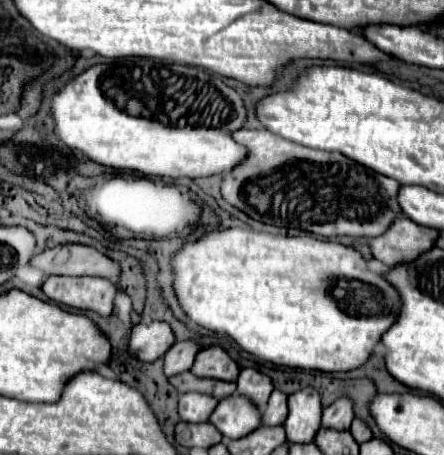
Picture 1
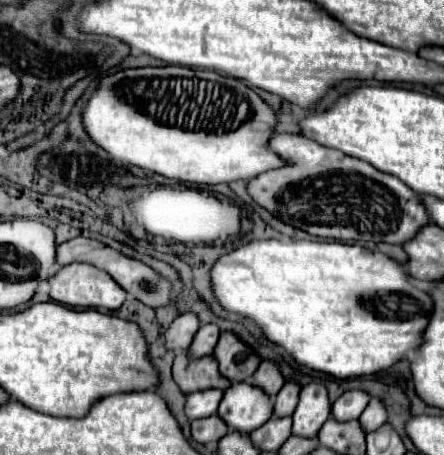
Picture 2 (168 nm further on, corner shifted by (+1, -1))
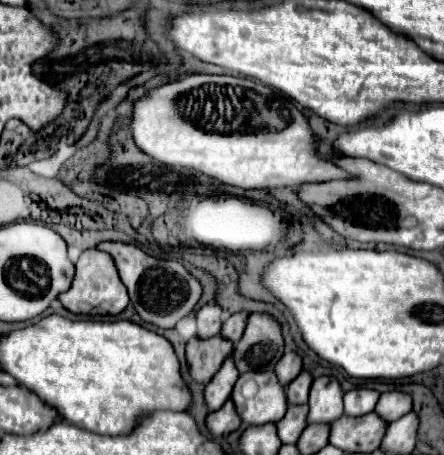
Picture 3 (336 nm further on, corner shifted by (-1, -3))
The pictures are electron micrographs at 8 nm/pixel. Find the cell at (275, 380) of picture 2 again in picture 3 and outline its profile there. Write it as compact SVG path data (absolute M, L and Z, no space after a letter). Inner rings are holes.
M294 351L284 353L276 365L276 375L282 385L288 385L292 379L296 379L300 371L302 371L302 357Z

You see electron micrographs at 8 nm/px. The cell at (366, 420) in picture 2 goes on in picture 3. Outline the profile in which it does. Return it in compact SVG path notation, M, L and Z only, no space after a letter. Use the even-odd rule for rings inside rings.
M402 391L382 393L380 401L376 405L376 413L380 417L384 417L388 423L404 417L410 411L412 411L412 397L408 393L402 393Z

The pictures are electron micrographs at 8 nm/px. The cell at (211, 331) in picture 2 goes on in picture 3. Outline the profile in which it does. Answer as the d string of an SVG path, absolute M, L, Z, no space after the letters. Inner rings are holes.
M240 311L240 313L234 313L232 317L228 317L222 325L222 331L220 335L230 339L232 343L236 343L236 339L240 339L240 335L244 333L244 323L248 321L248 311Z

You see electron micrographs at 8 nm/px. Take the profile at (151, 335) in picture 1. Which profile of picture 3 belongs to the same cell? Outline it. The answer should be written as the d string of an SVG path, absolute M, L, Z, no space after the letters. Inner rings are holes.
M216 303L204 305L198 311L196 321L198 321L198 337L208 339L208 337L218 335L220 327L222 327L222 307Z

